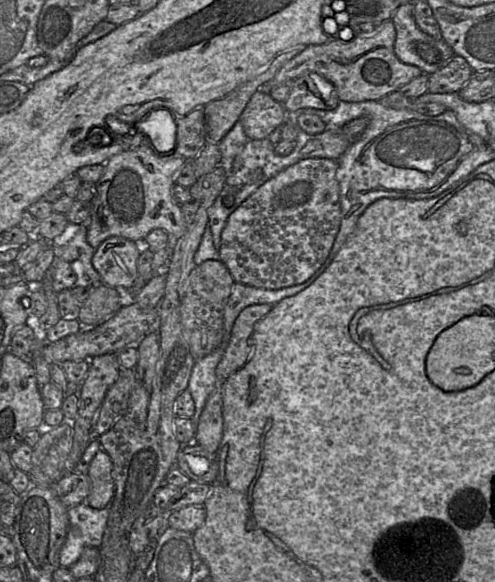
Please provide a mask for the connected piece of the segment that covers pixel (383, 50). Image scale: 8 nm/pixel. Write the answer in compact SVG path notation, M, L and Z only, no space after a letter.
M386 20L373 31L360 32L351 41L331 39L323 45L309 45L282 67L265 89L317 73L323 83L333 84L340 101L379 101L423 74L418 67L404 64L397 58L394 53L395 39L394 24Z

